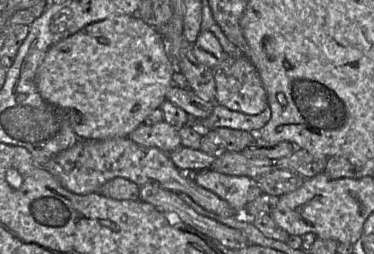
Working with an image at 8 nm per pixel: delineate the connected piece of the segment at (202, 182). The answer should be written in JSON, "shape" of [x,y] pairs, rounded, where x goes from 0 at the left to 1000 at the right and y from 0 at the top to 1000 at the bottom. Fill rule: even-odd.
{"shape":[[[567,665],[511,685],[516,685],[521,720],[599,783],[636,839],[650,839],[655,811],[703,760],[684,705],[663,693],[607,689]]]}

